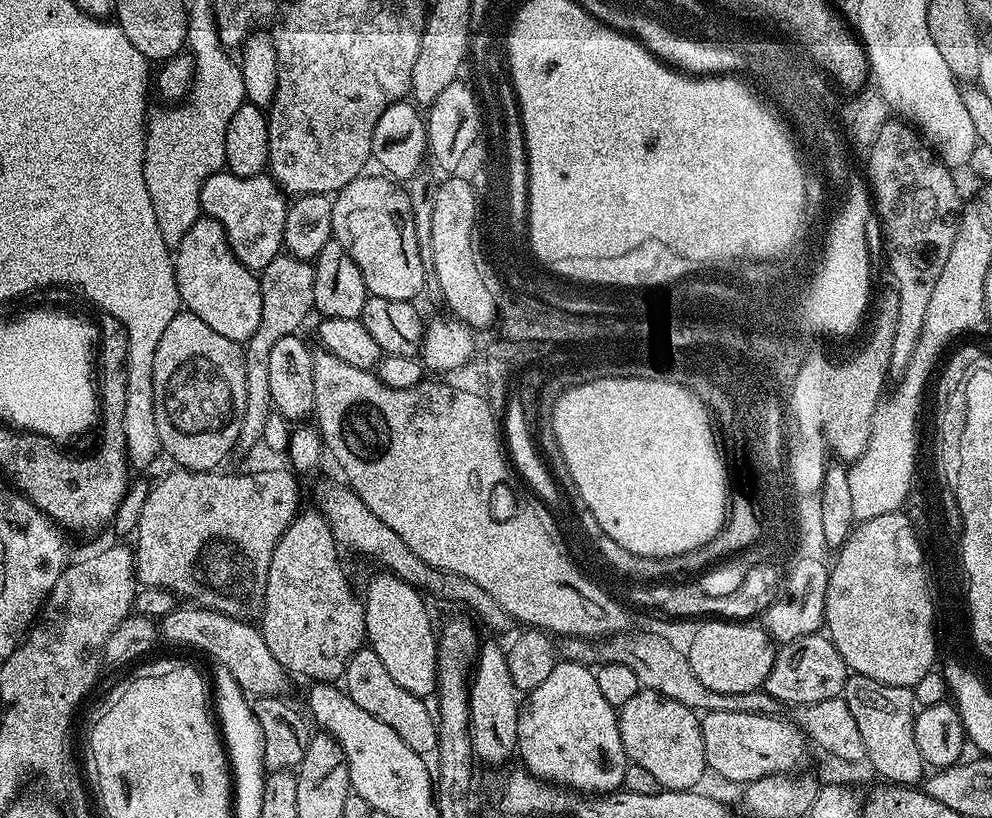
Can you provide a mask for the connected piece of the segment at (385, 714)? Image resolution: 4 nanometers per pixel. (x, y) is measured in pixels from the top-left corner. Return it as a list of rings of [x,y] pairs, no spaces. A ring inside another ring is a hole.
[[[361,646],[353,654],[342,677],[342,688],[355,704],[366,710],[366,714],[374,714],[378,722],[386,722],[386,726],[390,726],[390,730],[394,730],[394,734],[398,734],[398,738],[410,746],[410,750],[425,758],[435,753],[440,729],[433,709],[429,705],[427,708],[424,705],[427,703],[421,697],[398,686],[398,682],[390,678],[386,666],[382,666],[382,658],[378,658],[372,648]]]

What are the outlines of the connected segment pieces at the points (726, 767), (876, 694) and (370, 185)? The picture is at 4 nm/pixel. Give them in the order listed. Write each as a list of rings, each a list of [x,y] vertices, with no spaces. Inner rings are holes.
[[[706,712],[699,717],[704,762],[724,780],[743,786],[763,776],[796,774],[808,760],[810,741],[791,719],[762,714]]]
[[[852,674],[847,677],[842,695],[846,706],[850,706],[850,714],[854,714],[867,763],[872,763],[873,770],[881,776],[879,779],[890,784],[919,785],[919,780],[923,778],[924,772],[926,773],[926,765],[922,754],[918,754],[918,745],[914,742],[914,718],[918,705],[913,689],[886,686],[882,682],[874,682],[874,678]]]
[[[384,174],[368,175],[357,176],[335,193],[333,237],[354,258],[358,270],[362,270],[362,282],[366,282],[369,296],[415,301],[426,277],[411,203],[397,181]]]

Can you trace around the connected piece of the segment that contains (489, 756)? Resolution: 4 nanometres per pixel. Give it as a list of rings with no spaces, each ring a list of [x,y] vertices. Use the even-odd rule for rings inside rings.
[[[488,643],[481,647],[468,689],[468,701],[472,710],[472,751],[475,759],[485,760],[488,764],[506,763],[517,751],[522,693],[514,686],[503,647]]]

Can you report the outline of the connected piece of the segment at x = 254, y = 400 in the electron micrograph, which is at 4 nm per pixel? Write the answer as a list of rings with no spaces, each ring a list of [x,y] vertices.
[[[287,254],[275,256],[270,266],[259,273],[262,318],[258,318],[258,330],[254,330],[254,334],[243,345],[246,362],[246,410],[242,414],[239,443],[248,448],[263,441],[266,422],[274,411],[270,394],[270,353],[280,339],[299,333],[304,319],[313,315],[315,274],[316,269],[309,261]]]

